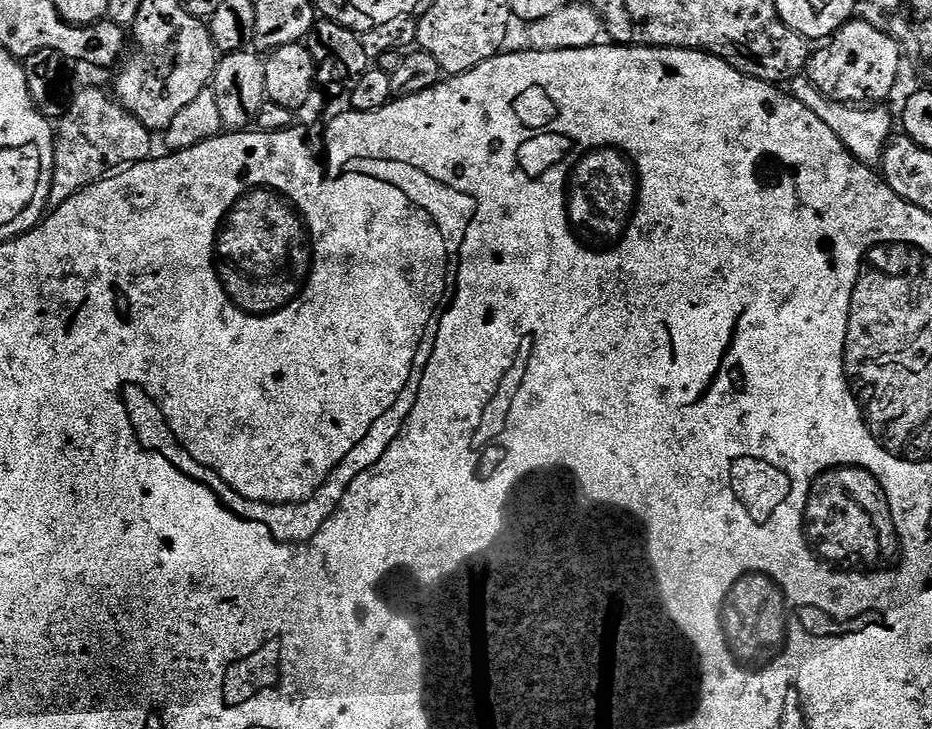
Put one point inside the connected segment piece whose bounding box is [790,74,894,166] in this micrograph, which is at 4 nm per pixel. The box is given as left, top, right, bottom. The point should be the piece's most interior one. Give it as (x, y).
(865, 130)

